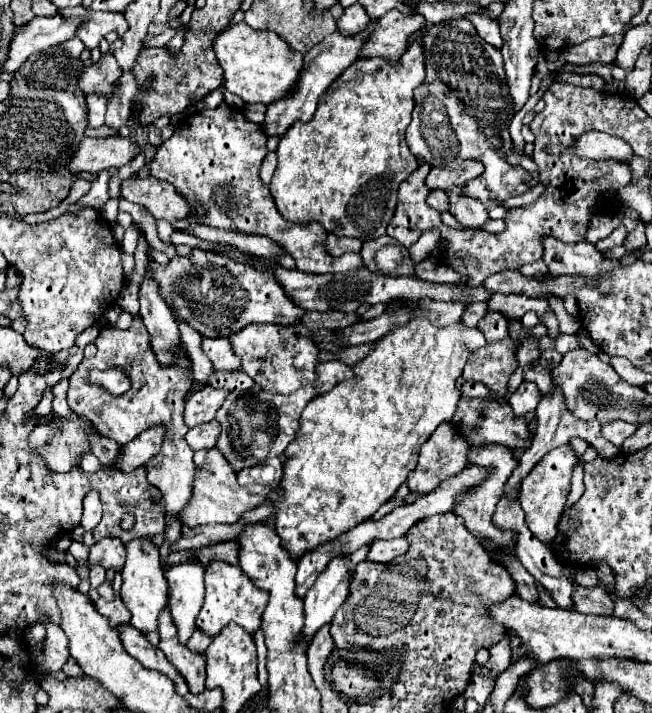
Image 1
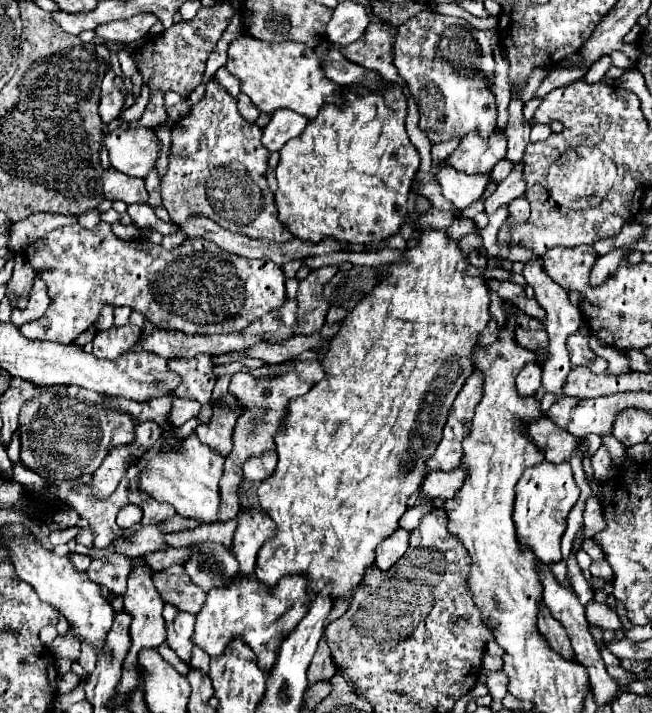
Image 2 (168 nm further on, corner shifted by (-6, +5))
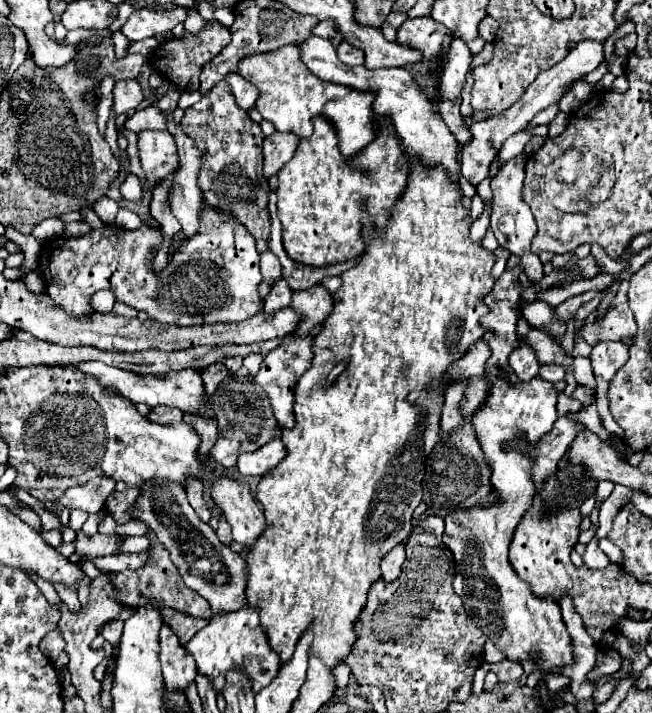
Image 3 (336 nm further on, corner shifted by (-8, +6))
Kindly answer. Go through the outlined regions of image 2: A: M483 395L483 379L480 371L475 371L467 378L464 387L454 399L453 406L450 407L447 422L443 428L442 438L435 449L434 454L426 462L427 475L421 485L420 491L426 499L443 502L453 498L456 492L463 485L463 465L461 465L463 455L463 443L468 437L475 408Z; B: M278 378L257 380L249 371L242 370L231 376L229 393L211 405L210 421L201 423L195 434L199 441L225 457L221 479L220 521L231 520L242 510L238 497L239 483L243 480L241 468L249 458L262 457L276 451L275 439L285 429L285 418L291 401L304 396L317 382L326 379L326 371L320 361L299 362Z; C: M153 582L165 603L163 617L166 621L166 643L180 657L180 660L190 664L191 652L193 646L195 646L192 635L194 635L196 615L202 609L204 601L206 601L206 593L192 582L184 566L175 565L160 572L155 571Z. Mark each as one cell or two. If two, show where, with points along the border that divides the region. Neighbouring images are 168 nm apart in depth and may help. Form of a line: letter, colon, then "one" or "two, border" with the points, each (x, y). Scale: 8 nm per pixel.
A: two, border (460, 466), (448, 471), (434, 470), (428, 472)
B: two, border (228, 393), (238, 403), (241, 412), (234, 422), (231, 434), (232, 447), (225, 457)
C: two, border (165, 603), (173, 603), (178, 608), (195, 615)

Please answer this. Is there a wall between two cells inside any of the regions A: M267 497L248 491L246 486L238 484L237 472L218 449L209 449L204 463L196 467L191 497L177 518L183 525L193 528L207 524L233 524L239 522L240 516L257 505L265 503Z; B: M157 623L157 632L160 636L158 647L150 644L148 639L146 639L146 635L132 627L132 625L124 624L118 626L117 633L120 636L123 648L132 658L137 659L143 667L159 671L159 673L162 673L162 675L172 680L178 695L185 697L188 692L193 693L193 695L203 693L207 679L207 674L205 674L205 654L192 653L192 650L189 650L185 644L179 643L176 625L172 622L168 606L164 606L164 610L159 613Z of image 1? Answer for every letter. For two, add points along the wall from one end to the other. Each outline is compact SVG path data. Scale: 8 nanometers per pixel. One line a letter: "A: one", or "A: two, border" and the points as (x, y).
A: one
B: two, border (157, 647), (185, 681), (190, 691)

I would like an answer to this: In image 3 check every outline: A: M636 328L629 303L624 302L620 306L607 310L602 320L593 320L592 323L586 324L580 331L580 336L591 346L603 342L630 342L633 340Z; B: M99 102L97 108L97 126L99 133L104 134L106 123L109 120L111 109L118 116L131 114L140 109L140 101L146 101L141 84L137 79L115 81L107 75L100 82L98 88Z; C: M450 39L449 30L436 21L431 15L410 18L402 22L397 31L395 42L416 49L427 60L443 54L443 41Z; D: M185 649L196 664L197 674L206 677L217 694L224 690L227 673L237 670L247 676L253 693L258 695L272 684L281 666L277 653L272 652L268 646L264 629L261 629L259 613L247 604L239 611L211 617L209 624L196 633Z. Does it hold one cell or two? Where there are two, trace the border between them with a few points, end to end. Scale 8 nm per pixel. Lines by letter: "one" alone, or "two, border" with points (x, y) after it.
A: one
B: two, border (116, 81), (113, 84), (112, 90), (112, 108)
C: one
D: one

